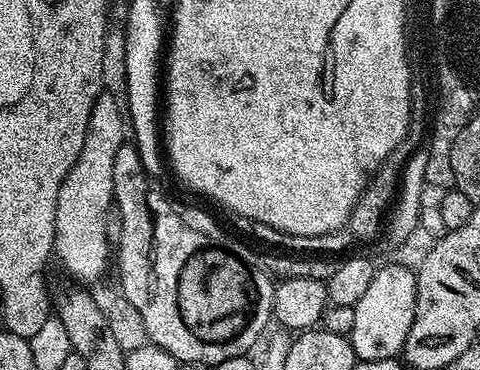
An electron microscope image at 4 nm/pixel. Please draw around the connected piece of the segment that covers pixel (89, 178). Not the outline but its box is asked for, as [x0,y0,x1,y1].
[53,93,127,285]

